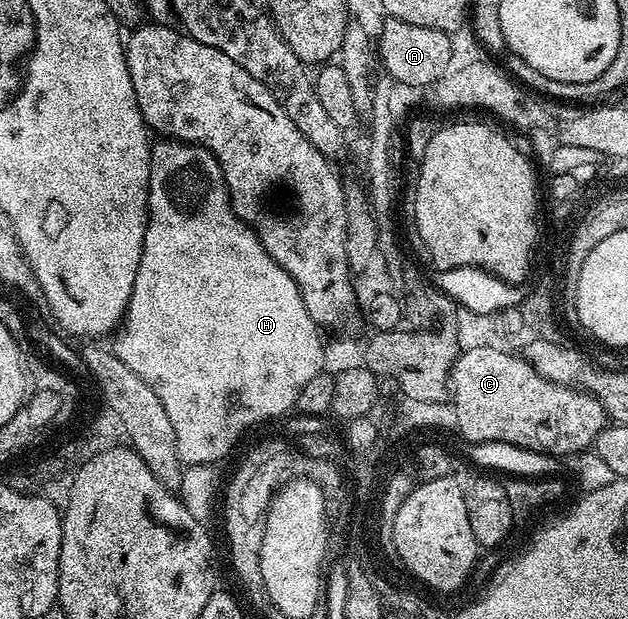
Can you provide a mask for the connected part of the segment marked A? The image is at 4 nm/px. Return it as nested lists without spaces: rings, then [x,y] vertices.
[[[384,16],[382,20],[383,26],[379,29],[379,39],[377,35],[377,61],[380,66],[383,64],[382,70],[387,75],[419,89],[430,87],[437,79],[446,76],[453,65],[451,62],[453,60],[451,34],[437,31],[433,27],[417,27],[417,23],[405,23],[405,19],[396,17]]]

